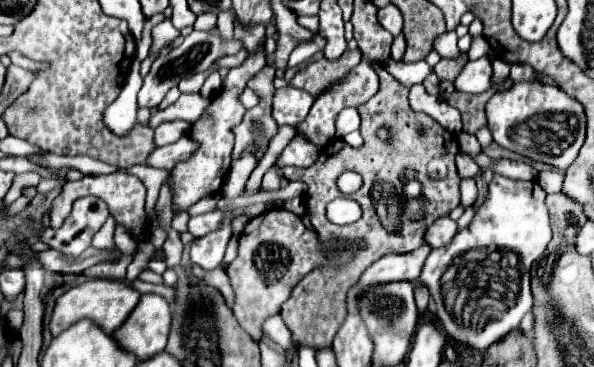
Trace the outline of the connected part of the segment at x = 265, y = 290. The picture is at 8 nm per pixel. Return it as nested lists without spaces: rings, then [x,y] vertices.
[[[275,207],[257,217],[253,217],[239,237],[239,249],[235,261],[229,265],[227,275],[231,279],[231,287],[235,293],[233,313],[241,327],[253,335],[253,339],[261,339],[261,325],[267,317],[277,315],[281,305],[289,299],[293,287],[313,269],[317,267],[337,267],[349,263],[365,243],[359,239],[353,245],[349,243],[325,243],[319,239],[315,229],[307,229],[299,215]]]

